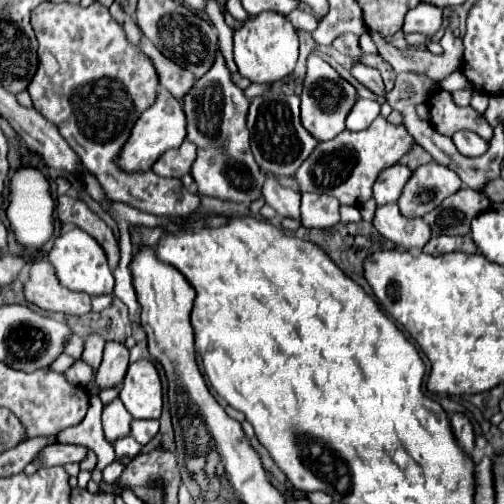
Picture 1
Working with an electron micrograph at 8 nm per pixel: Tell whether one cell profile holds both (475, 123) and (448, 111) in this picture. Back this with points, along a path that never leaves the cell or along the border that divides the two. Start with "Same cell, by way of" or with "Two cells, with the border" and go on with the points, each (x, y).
Same cell, by way of (461, 120)

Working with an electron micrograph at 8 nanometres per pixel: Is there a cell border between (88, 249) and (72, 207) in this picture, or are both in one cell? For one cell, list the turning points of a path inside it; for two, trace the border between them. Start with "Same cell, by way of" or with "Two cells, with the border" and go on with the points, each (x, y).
Two cells, with the border (74, 227), (79, 228), (79, 231), (87, 232), (94, 240), (97, 240), (97, 243), (104, 249), (110, 268), (113, 269)

